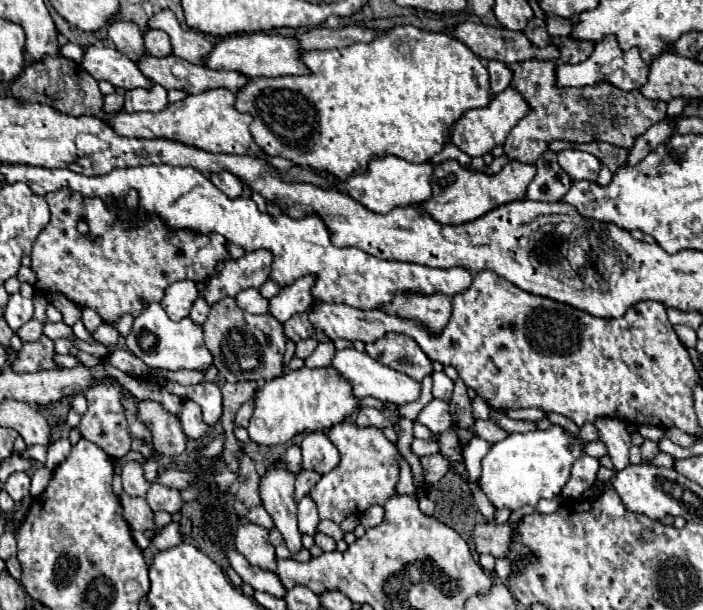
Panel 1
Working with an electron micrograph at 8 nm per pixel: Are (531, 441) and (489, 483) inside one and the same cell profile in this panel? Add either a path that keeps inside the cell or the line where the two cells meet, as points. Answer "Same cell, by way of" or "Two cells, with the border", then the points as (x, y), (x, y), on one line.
Same cell, by way of (513, 465)

